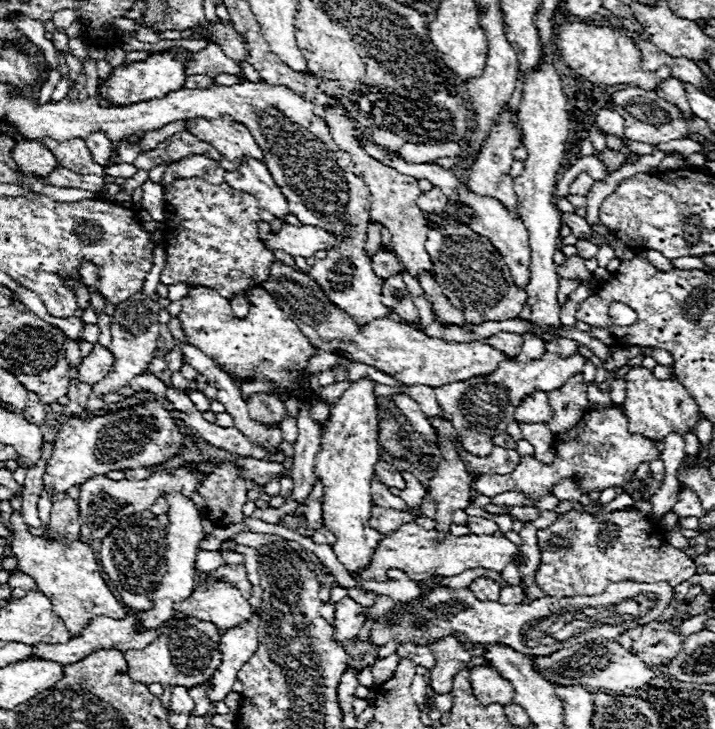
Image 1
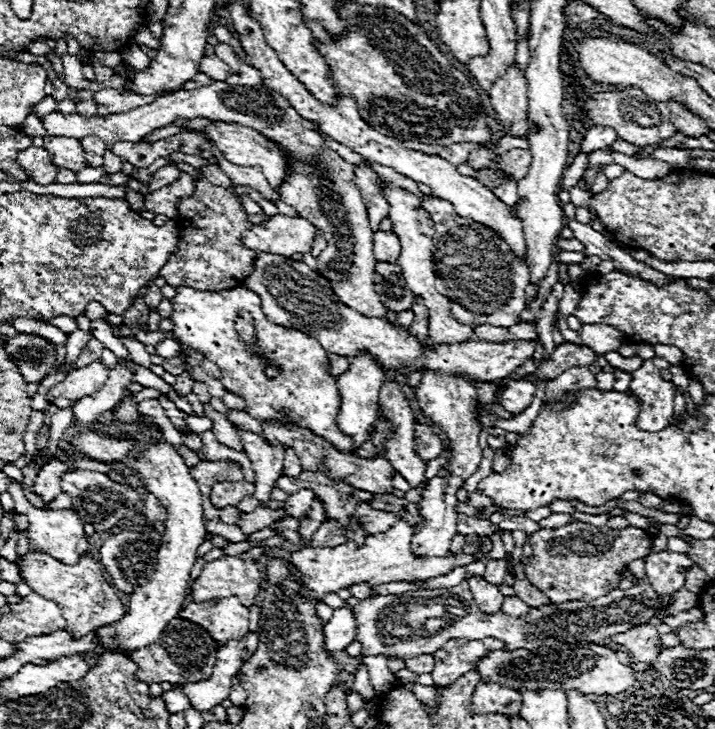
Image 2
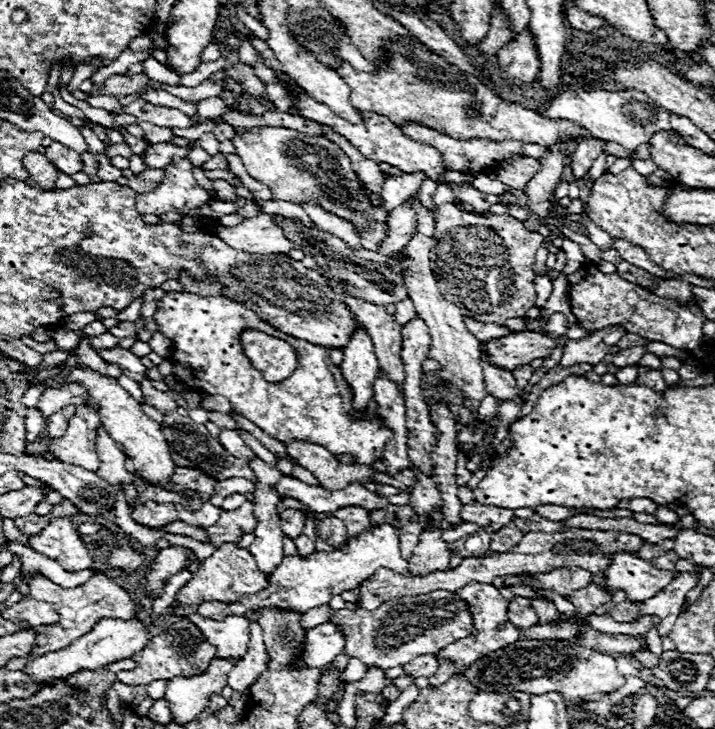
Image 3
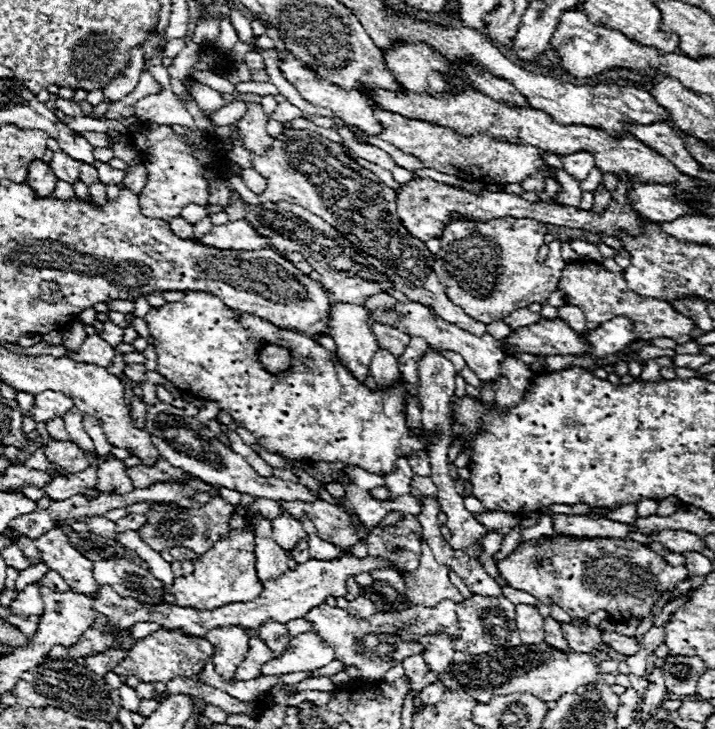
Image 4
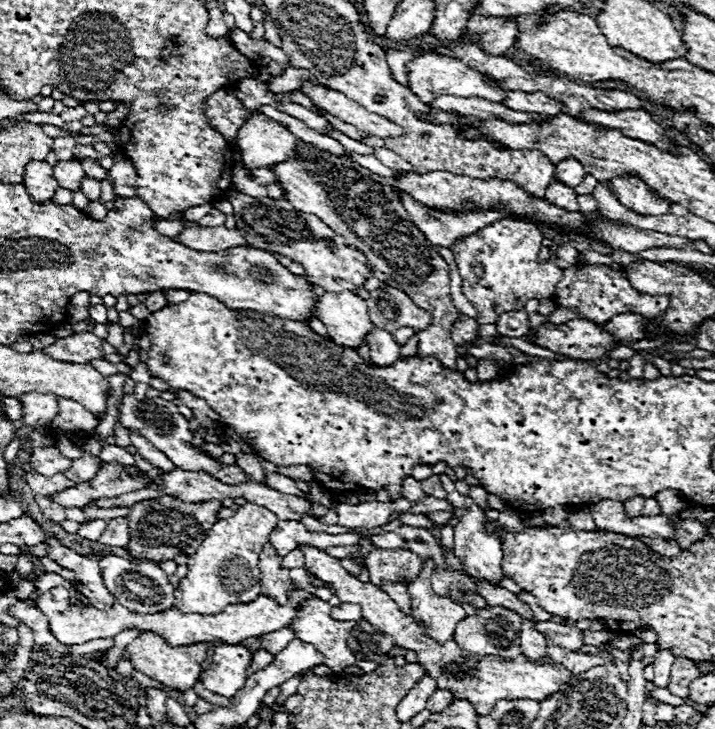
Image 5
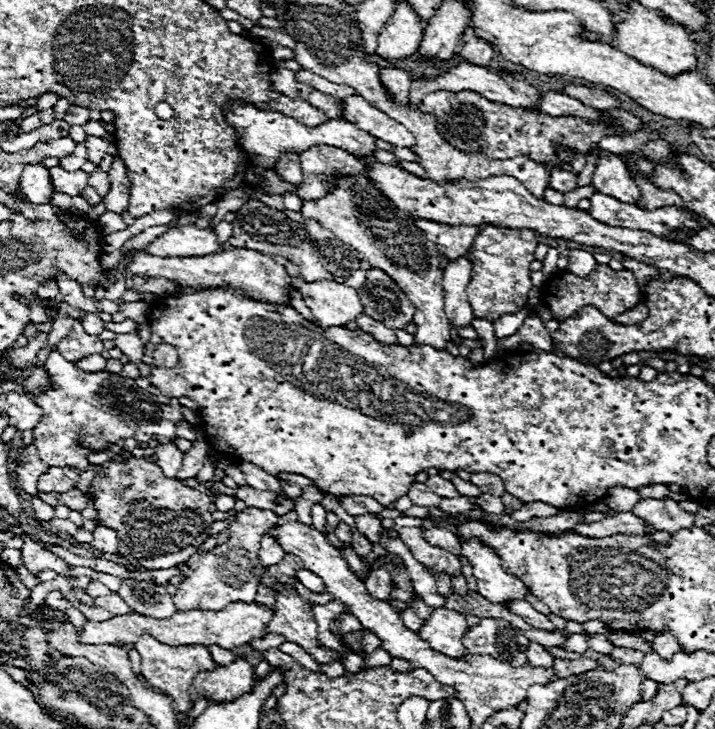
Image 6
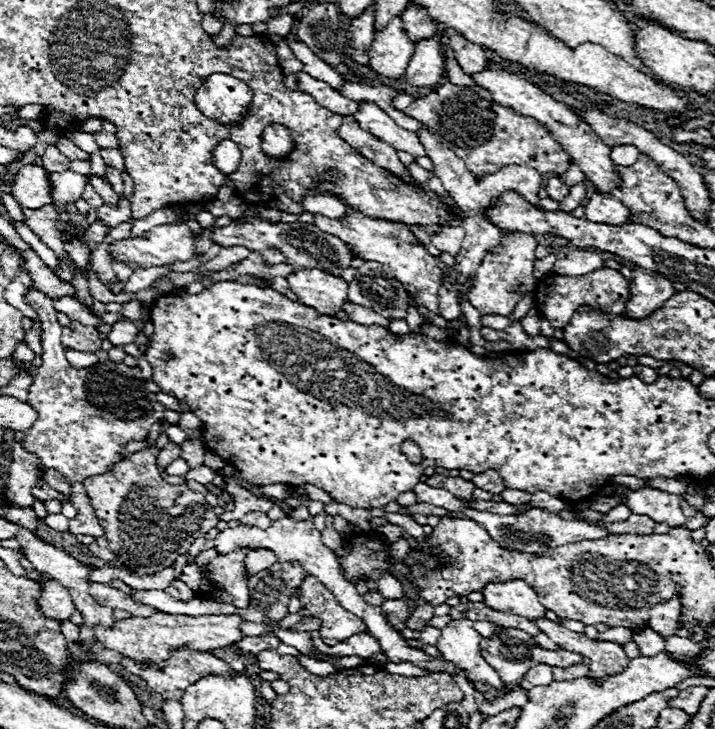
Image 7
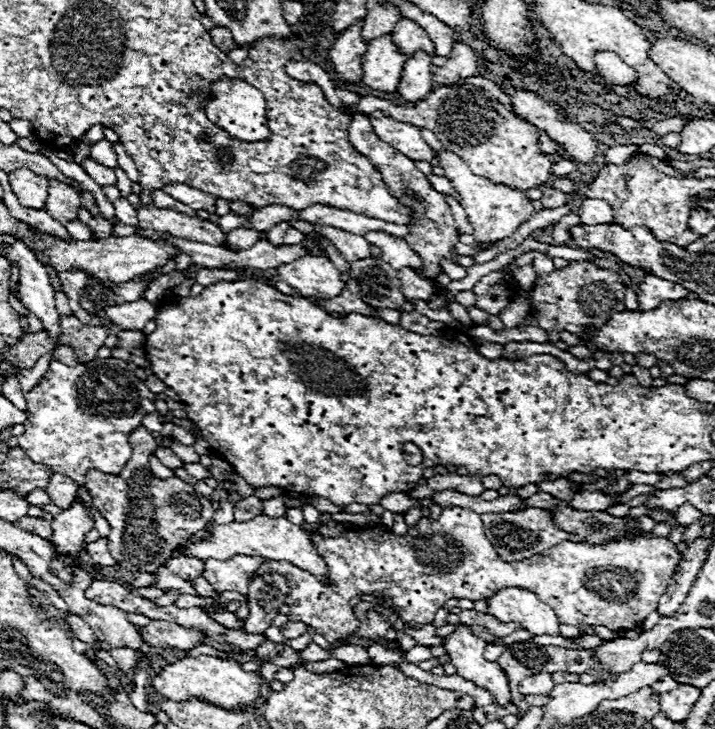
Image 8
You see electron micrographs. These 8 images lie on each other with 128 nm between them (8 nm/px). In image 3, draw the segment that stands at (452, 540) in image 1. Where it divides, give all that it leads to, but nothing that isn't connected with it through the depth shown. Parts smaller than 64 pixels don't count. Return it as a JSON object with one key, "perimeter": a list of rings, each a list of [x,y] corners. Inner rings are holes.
{"perimeter":[[[382,524],[374,530],[366,530],[354,540],[348,540],[344,548],[332,550],[332,552],[318,552],[314,550],[312,556],[302,558],[302,556],[284,556],[282,564],[272,572],[268,580],[268,588],[264,592],[258,592],[258,596],[234,602],[234,604],[222,604],[222,602],[206,602],[198,606],[178,606],[176,614],[186,616],[190,612],[200,612],[210,618],[224,618],[226,612],[232,614],[244,614],[244,612],[254,612],[256,608],[284,608],[284,610],[294,610],[294,612],[308,612],[310,608],[318,608],[330,602],[332,596],[342,594],[344,590],[354,590],[360,586],[364,580],[374,576],[378,568],[390,568],[398,574],[410,574],[408,570],[408,560],[402,558],[400,554],[400,540],[398,540],[398,528],[392,524]]]}

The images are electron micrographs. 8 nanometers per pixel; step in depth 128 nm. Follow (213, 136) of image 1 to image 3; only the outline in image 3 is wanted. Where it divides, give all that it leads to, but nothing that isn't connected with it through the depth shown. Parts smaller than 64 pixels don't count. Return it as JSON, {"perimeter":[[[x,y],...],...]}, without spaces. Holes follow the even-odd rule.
{"perimeter":[[[248,128],[246,134],[234,134],[230,142],[236,148],[236,156],[244,164],[246,172],[270,186],[274,200],[286,200],[300,204],[306,198],[316,198],[318,204],[342,218],[350,218],[352,224],[362,228],[366,238],[364,246],[376,250],[378,242],[386,234],[388,212],[384,208],[370,208],[368,198],[362,194],[362,184],[350,166],[350,160],[340,148],[322,136],[308,136],[286,128]]]}

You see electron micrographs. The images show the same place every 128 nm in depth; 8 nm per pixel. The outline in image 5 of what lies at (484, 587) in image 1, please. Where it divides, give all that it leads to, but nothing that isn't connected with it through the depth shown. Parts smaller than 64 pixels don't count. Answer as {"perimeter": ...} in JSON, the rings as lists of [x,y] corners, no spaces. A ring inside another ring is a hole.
{"perimeter":[[[488,606],[476,610],[476,614],[466,616],[464,620],[458,622],[454,640],[460,648],[474,656],[486,656],[486,654],[496,654],[496,656],[506,656],[514,658],[518,656],[520,650],[520,616],[516,612],[510,612],[508,608],[498,608],[498,606]],[[436,690],[436,692],[430,696],[430,700],[426,702],[426,708],[428,708],[430,712],[442,712],[442,708],[446,708],[452,698],[454,698],[454,696],[452,696],[450,692],[446,692],[446,690]]]}

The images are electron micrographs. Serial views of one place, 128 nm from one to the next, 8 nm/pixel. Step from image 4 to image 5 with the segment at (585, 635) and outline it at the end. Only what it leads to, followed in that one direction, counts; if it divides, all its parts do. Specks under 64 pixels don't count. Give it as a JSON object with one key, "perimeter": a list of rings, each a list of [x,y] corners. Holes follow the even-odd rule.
{"perimeter":[[[538,622],[536,626],[546,638],[550,638],[554,644],[568,648],[568,650],[580,650],[584,646],[582,636],[584,632],[578,630],[576,626],[564,626],[556,622]]]}

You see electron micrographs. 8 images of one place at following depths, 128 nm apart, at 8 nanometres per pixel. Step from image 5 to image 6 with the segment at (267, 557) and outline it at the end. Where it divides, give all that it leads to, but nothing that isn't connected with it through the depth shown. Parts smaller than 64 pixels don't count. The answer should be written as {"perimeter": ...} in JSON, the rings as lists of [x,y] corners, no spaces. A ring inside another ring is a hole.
{"perimeter":[[[290,578],[290,580],[284,584],[284,588],[278,590],[276,606],[274,606],[274,616],[272,616],[270,624],[268,624],[268,632],[282,634],[288,642],[300,644],[300,646],[302,646],[306,652],[310,652],[310,654],[314,656],[314,660],[320,662],[320,664],[328,664],[328,662],[332,662],[332,660],[342,660],[342,656],[352,654],[352,648],[346,646],[344,642],[340,642],[340,650],[326,650],[326,648],[320,646],[320,640],[318,640],[318,624],[316,624],[316,620],[314,620],[314,616],[312,616],[312,608],[316,606],[316,602],[306,604],[306,602],[302,600],[302,596],[292,590],[292,584],[294,584],[294,580]],[[364,630],[362,632],[362,652],[360,652],[360,656],[368,656],[368,654],[372,654],[378,648],[380,648],[380,640],[372,632]]]}

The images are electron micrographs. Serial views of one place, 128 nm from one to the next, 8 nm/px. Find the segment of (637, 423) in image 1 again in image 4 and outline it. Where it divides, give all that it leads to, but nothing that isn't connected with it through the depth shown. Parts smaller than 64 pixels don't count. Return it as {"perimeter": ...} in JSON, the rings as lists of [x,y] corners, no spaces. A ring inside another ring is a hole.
{"perimeter":[[[648,360],[642,368],[642,374],[640,374],[640,380],[660,380],[660,366],[656,364],[656,360]]]}

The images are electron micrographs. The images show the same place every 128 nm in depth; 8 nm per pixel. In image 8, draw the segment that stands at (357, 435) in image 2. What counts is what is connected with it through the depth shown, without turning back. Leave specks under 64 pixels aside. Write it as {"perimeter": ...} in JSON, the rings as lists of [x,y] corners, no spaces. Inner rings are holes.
{"perimeter":[[[302,256],[290,264],[282,264],[278,276],[308,300],[330,300],[346,288],[346,282],[340,280],[340,272],[324,256]]]}

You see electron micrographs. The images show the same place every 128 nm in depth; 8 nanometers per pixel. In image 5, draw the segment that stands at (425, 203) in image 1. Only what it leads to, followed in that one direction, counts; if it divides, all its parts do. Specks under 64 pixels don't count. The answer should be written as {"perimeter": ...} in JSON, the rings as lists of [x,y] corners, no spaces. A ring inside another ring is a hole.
{"perimeter":[[[504,218],[474,232],[474,236],[466,236],[466,240],[460,240],[450,248],[462,276],[462,294],[478,310],[478,324],[496,324],[500,314],[522,310],[532,298],[544,300],[554,296],[562,270],[558,266],[540,266],[538,252],[542,240],[544,236],[536,224]]]}

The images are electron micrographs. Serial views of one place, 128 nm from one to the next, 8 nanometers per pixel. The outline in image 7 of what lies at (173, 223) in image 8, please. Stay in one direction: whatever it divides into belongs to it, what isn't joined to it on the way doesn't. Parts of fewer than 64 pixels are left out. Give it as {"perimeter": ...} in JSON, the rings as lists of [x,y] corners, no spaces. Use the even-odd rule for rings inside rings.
{"perimeter":[[[254,218],[254,220],[244,220],[244,222],[232,222],[224,228],[218,228],[214,234],[216,244],[224,248],[232,246],[244,246],[250,252],[262,252],[266,248],[276,248],[286,256],[286,262],[294,268],[322,268],[324,272],[334,272],[336,276],[342,276],[344,268],[350,268],[354,256],[348,250],[348,246],[338,240],[332,234],[322,232],[314,224],[302,224],[302,222],[268,222],[264,218]]]}

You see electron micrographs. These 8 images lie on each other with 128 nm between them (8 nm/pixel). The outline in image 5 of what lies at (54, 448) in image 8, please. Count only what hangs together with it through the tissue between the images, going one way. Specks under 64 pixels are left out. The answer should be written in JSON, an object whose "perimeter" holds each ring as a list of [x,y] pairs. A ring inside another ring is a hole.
{"perimeter":[[[124,396],[124,402],[120,406],[120,420],[126,428],[136,428],[142,436],[146,436],[146,440],[150,444],[154,444],[160,452],[164,452],[174,466],[178,468],[186,468],[186,470],[192,470],[192,472],[206,472],[210,476],[214,476],[216,480],[222,480],[222,484],[244,484],[248,482],[244,470],[236,464],[232,466],[218,466],[218,460],[210,458],[208,454],[200,454],[196,446],[192,446],[192,440],[194,440],[194,434],[190,432],[190,424],[188,420],[178,412],[178,406],[174,406],[172,402],[168,400],[162,400],[162,398],[146,398],[144,402],[138,402],[134,400],[134,396]],[[58,398],[60,412],[52,420],[50,430],[64,430],[64,432],[86,432],[92,434],[94,428],[100,424],[100,420],[88,412],[82,404],[70,400],[70,398]]]}

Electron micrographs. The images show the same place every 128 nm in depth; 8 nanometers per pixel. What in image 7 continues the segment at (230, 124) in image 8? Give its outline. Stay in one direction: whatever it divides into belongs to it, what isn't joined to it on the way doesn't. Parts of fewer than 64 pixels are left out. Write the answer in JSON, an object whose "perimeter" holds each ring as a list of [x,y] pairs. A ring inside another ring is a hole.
{"perimeter":[[[228,74],[208,76],[196,92],[198,108],[208,118],[224,124],[238,123],[248,112],[251,101],[250,88]],[[270,124],[264,128],[262,132],[262,150],[268,154],[268,156],[274,156],[276,160],[290,154],[294,148],[294,140],[292,140],[292,134],[286,126],[280,126],[280,124]]]}

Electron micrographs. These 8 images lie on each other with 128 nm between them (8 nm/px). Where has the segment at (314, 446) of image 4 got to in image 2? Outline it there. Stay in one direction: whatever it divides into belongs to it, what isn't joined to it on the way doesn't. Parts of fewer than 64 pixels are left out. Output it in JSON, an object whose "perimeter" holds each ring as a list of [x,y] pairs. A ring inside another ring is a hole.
{"perimeter":[[[178,286],[176,296],[172,298],[174,314],[172,332],[176,338],[202,352],[222,370],[222,384],[228,392],[234,392],[244,398],[246,412],[256,420],[284,418],[288,422],[298,422],[310,428],[316,436],[328,440],[338,452],[352,452],[352,438],[342,434],[336,426],[336,414],[340,410],[340,394],[336,388],[336,378],[328,374],[328,352],[310,336],[300,330],[272,324],[264,312],[260,296],[248,288],[234,288],[226,292],[200,292],[188,286]],[[238,310],[246,310],[254,318],[256,338],[260,344],[266,344],[266,352],[250,354],[240,340],[234,322]],[[266,362],[284,362],[284,372],[276,378],[266,378]]]}

